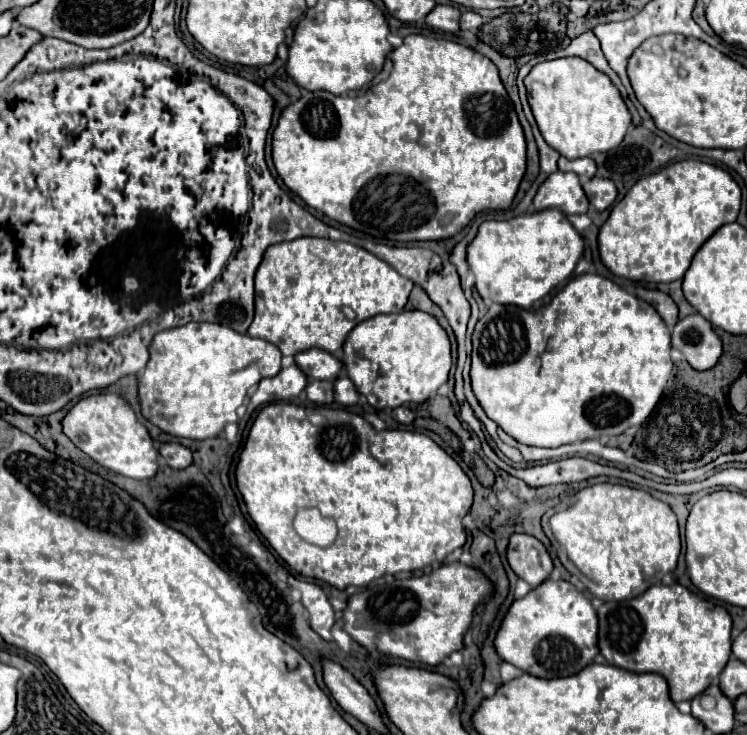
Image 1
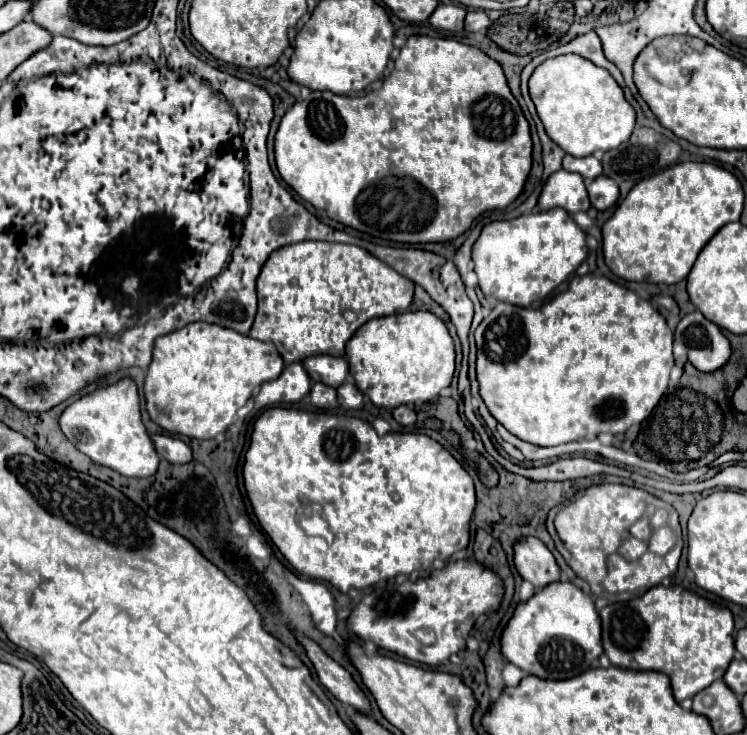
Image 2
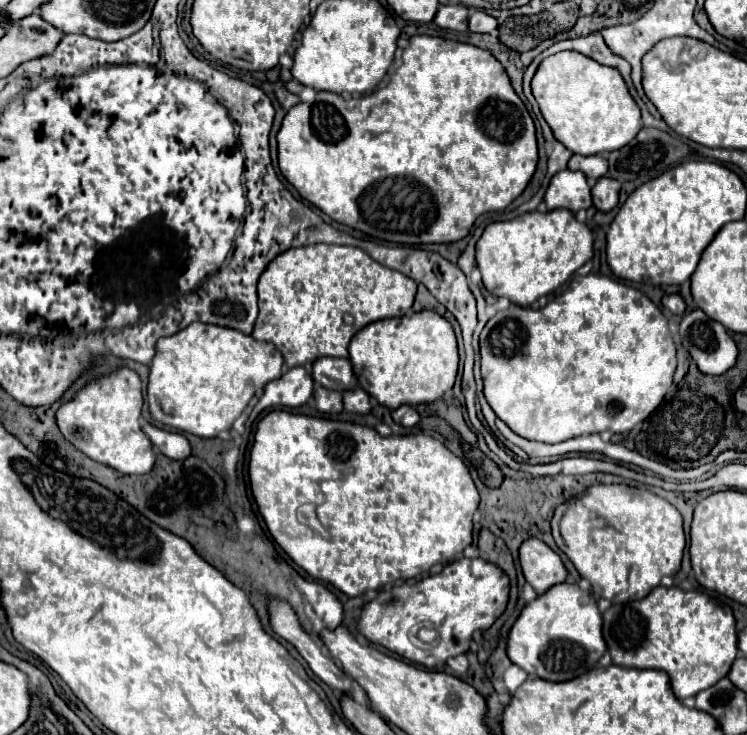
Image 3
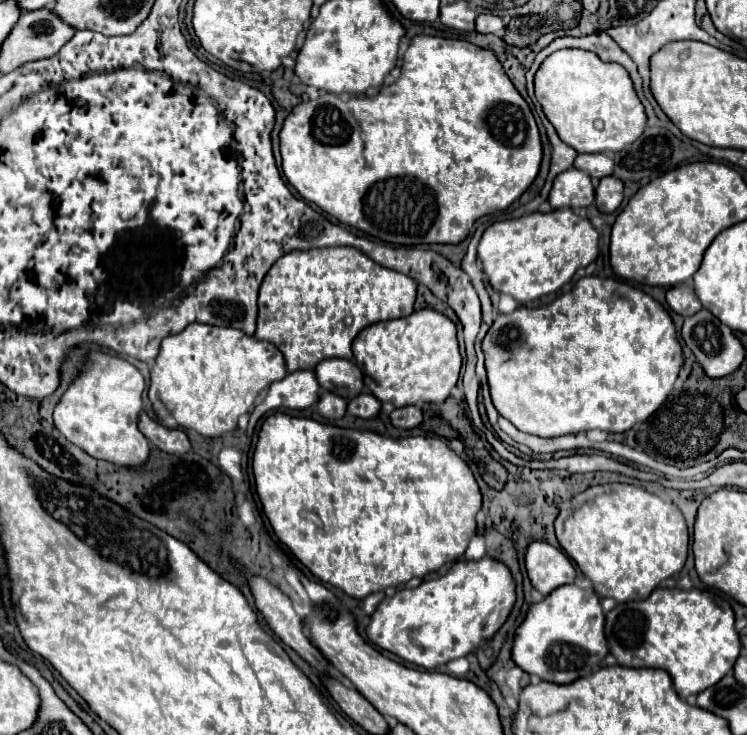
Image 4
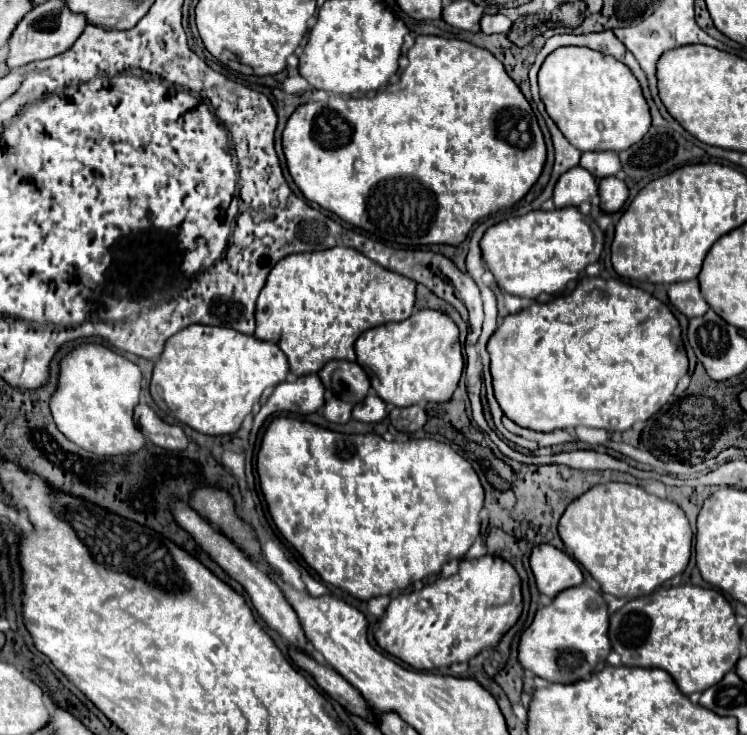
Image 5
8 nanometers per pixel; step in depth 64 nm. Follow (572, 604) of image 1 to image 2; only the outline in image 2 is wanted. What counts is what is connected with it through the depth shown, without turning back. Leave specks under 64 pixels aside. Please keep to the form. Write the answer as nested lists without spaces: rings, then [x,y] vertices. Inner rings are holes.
[[[552,582],[526,602],[520,602],[508,620],[500,648],[504,658],[520,670],[548,680],[564,680],[582,674],[602,654],[600,616],[594,602],[572,582]]]

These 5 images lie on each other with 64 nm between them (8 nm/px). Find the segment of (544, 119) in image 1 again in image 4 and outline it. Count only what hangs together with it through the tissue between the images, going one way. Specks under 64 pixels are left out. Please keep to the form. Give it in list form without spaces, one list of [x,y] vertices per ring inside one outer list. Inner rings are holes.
[[[574,48],[550,54],[534,76],[534,94],[560,140],[580,154],[624,150],[646,128],[644,106],[634,92],[628,72],[620,64],[602,62],[586,50]]]

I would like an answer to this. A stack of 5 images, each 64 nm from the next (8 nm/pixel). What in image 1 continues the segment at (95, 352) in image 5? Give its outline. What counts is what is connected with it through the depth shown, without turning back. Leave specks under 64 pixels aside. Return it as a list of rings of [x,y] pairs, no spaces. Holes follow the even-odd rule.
[[[98,394],[82,398],[62,420],[64,434],[100,466],[128,478],[152,478],[160,464],[160,454],[148,430],[136,420],[132,408],[118,394]]]

